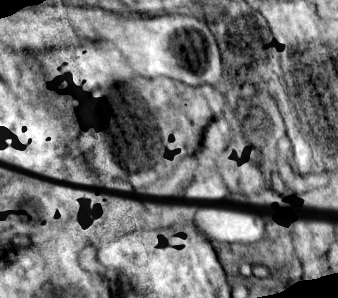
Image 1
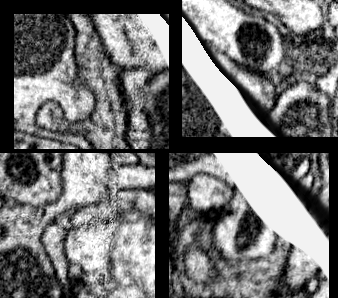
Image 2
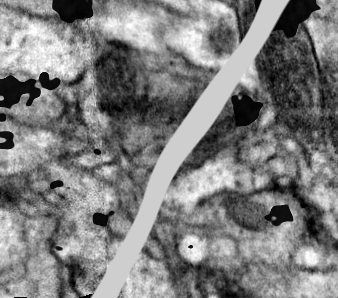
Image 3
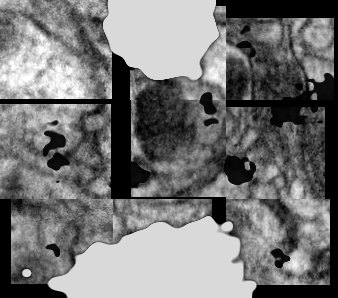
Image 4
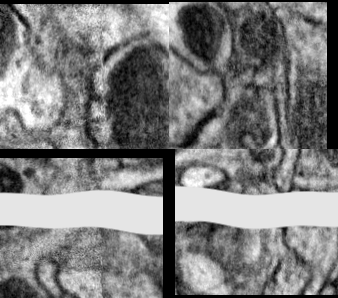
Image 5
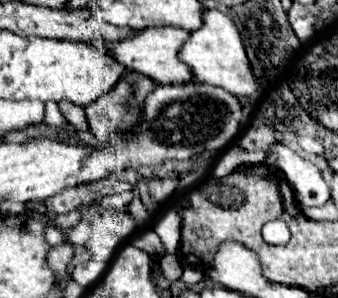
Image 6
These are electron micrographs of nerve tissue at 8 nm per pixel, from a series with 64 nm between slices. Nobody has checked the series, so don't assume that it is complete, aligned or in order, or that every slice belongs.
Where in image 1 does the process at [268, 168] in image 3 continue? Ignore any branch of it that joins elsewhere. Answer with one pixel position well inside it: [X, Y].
[288, 177]

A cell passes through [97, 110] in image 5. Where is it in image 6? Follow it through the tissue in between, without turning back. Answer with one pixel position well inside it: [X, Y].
[77, 116]

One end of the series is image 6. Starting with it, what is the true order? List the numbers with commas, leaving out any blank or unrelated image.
6, 3, 4, 1, 5, 2

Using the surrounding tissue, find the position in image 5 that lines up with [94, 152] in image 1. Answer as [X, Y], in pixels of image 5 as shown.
[96, 125]

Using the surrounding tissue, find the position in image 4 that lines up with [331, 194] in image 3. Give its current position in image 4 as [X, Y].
[315, 204]

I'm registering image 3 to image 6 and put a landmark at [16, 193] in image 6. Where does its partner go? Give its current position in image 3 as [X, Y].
[3, 167]

